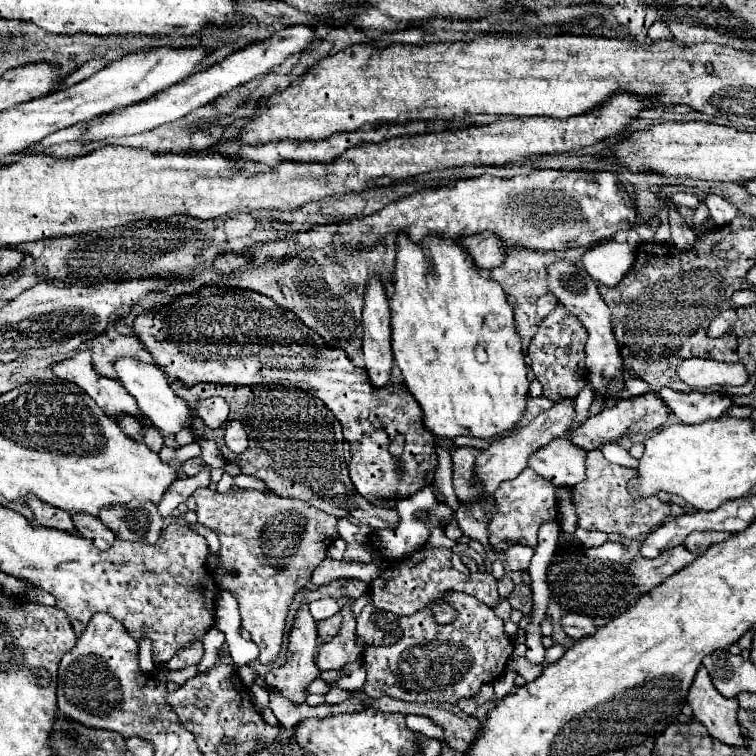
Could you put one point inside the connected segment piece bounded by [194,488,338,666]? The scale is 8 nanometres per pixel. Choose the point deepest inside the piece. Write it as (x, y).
(273, 544)

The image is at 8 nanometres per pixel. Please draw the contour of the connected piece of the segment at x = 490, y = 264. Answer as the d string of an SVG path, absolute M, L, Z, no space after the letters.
M490 232L466 236L462 240L462 248L470 254L474 266L480 270L496 268L498 264L502 264L502 256L506 256L506 252L502 252L502 248L498 248L498 240L494 240L494 236L490 236Z

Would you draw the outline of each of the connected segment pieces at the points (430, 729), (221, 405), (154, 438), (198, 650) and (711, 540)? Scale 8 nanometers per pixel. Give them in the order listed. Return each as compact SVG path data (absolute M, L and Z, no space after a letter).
M408 714L405 716L406 725L414 732L420 732L429 738L444 740L444 731L441 726L427 717Z
M210 397L200 401L196 408L196 414L206 422L208 428L218 428L218 426L226 424L229 406L222 397Z
M146 426L146 430L142 432L142 436L144 436L144 440L146 440L146 444L152 448L152 450L160 450L162 448L162 444L164 444L164 436L158 432L158 430L152 430L150 426Z
M202 642L194 644L194 648L182 648L182 652L178 652L178 656L174 656L174 660L170 660L170 662L166 664L166 668L168 668L168 670L180 670L180 668L186 668L186 666L200 664L202 654L204 654Z
M692 532L686 540L684 540L684 546L686 550L690 550L692 554L702 554L706 552L712 544L718 544L718 542L724 542L728 540L730 534L726 532Z

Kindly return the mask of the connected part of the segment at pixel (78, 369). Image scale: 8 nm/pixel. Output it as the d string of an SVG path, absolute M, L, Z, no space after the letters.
M82 350L74 358L54 364L52 372L60 380L80 386L88 396L92 396L98 402L98 406L110 418L114 418L118 414L128 414L128 416L142 420L144 414L138 408L136 400L126 392L126 388L118 380L98 376L92 362L90 362L90 356L92 356L90 350Z

